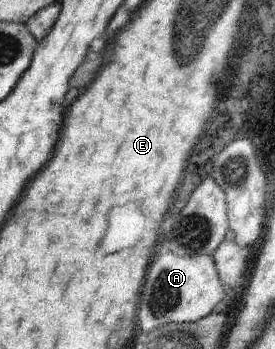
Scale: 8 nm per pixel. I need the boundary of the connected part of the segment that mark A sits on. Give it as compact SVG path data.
M173 253L159 255L151 269L147 269L147 285L139 299L139 329L151 333L167 323L195 323L209 315L211 309L223 299L225 288L221 285L211 256L177 257Z

